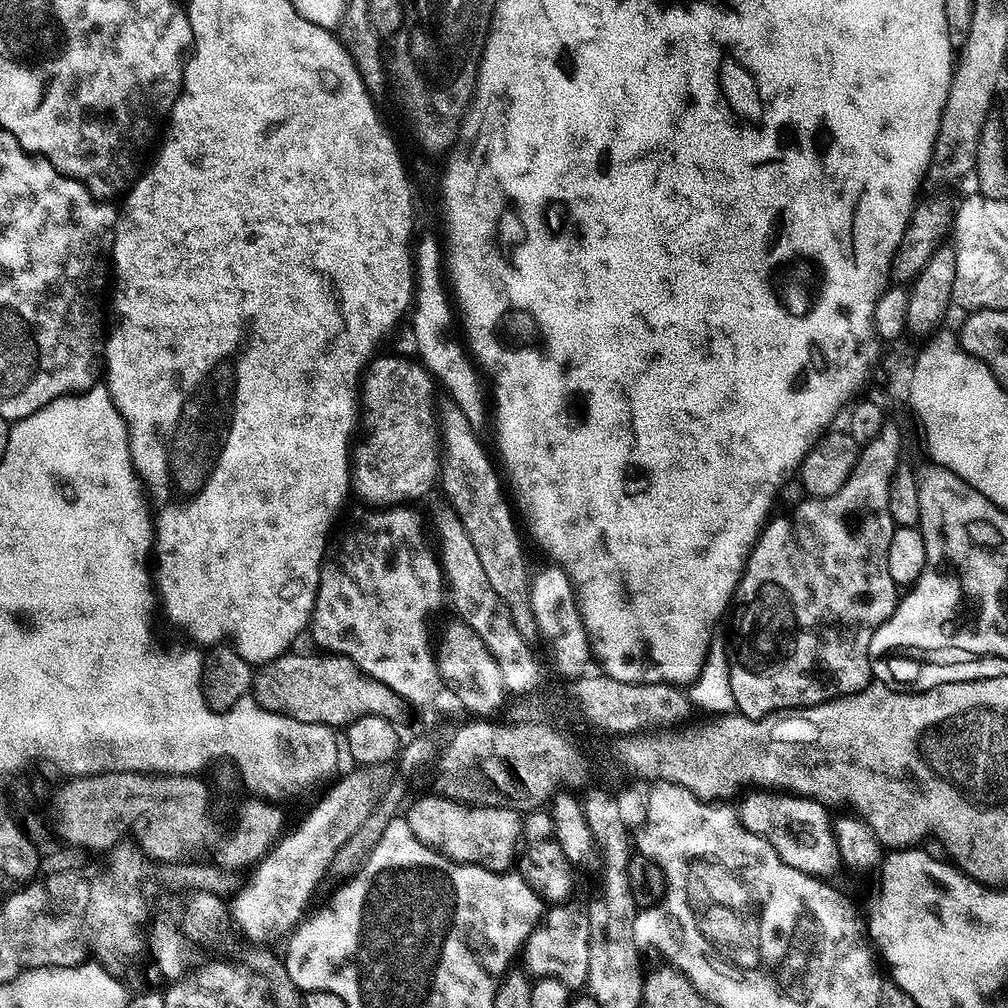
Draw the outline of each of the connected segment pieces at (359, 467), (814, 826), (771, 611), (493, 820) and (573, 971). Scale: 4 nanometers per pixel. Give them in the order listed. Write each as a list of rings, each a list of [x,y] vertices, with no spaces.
[[[380,354],[373,359],[372,363],[367,367],[362,377],[362,408],[368,413],[363,413],[362,416],[362,428],[368,431],[368,437],[365,438],[364,444],[357,443],[354,448],[354,455],[350,460],[350,484],[356,492],[361,496],[361,501],[364,501],[370,506],[404,506],[409,502],[416,502],[412,500],[420,500],[428,491],[433,487],[434,489],[438,484],[438,477],[442,467],[442,432],[438,427],[438,412],[436,416],[436,388],[438,390],[437,381],[434,379],[431,372],[420,363],[419,359],[412,358],[412,361],[408,361],[404,356],[384,356]]]
[[[752,790],[738,803],[738,815],[742,826],[758,834],[794,870],[807,872],[809,876],[825,877],[836,865],[841,865],[840,851],[832,833],[832,820],[821,801],[811,796],[799,796],[788,790]]]
[[[885,422],[882,430],[878,430],[878,436],[871,440],[869,444],[863,445],[860,450],[860,457],[856,460],[854,470],[850,474],[850,478],[846,478],[846,482],[842,486],[842,490],[838,490],[834,494],[817,499],[815,502],[808,502],[812,504],[800,504],[792,512],[792,524],[786,517],[780,516],[769,519],[765,523],[761,533],[756,537],[756,545],[748,553],[748,562],[744,566],[743,572],[740,574],[740,585],[736,588],[736,595],[734,597],[734,612],[736,608],[736,625],[732,628],[732,648],[730,644],[730,655],[728,658],[728,669],[730,670],[730,690],[734,694],[734,702],[736,703],[735,711],[741,716],[750,718],[751,720],[760,720],[763,716],[770,716],[773,714],[783,713],[785,710],[795,710],[797,708],[809,708],[811,704],[821,704],[823,700],[834,700],[837,696],[848,696],[852,692],[860,692],[873,679],[872,663],[868,655],[870,654],[870,638],[874,638],[874,630],[878,630],[878,626],[882,626],[882,622],[886,622],[894,614],[896,605],[898,603],[898,585],[894,582],[894,578],[890,578],[890,565],[886,562],[888,551],[890,550],[890,538],[894,534],[897,525],[892,523],[890,514],[890,484],[891,479],[894,478],[895,470],[902,463],[900,457],[900,447],[904,444],[904,440],[900,437],[900,428],[892,422]]]
[[[431,794],[425,800],[416,800],[407,805],[406,819],[414,838],[429,844],[443,856],[457,860],[459,864],[477,864],[486,870],[507,872],[518,856],[518,841],[522,836],[522,816],[512,806],[473,806],[458,800],[446,800],[439,794]]]
[[[556,902],[543,913],[542,919],[535,930],[528,936],[528,942],[522,948],[522,958],[528,964],[540,964],[540,976],[554,976],[564,980],[570,990],[580,990],[587,982],[589,969],[589,951],[593,947],[594,933],[588,916],[580,908],[575,908],[572,902]]]

